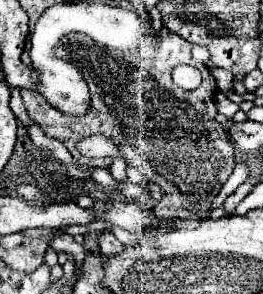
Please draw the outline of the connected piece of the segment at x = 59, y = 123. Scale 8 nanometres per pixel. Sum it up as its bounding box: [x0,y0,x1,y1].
[20,34,236,220]

